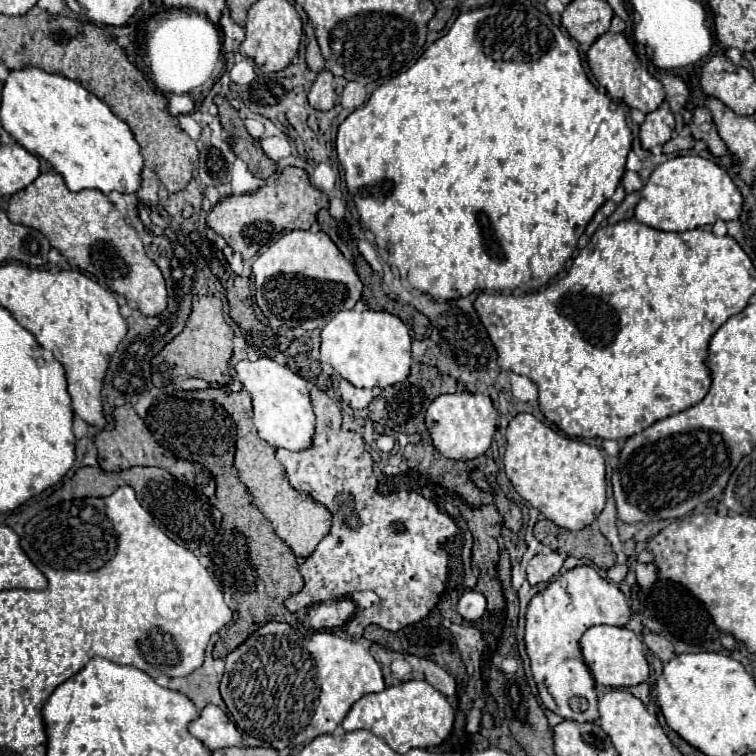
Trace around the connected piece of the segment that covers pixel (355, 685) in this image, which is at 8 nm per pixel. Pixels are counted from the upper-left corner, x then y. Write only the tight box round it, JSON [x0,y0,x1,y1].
[220,621,384,751]

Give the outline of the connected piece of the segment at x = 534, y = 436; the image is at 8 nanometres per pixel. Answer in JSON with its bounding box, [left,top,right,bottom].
[504,413,606,531]

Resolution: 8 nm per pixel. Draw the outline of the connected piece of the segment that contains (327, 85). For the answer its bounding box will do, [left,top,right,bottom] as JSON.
[308,69,347,111]

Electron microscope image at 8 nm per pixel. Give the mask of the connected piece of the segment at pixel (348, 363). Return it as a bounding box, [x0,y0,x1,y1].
[320,311,410,387]

